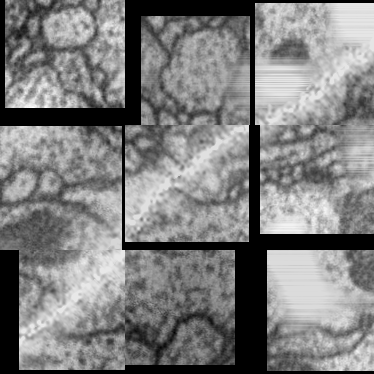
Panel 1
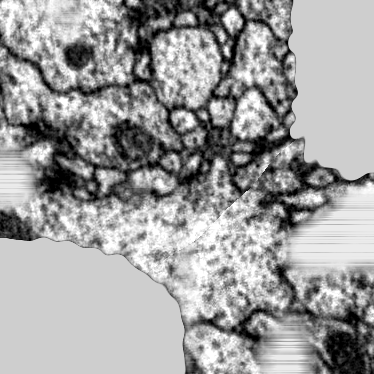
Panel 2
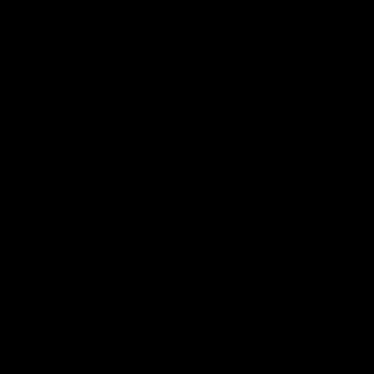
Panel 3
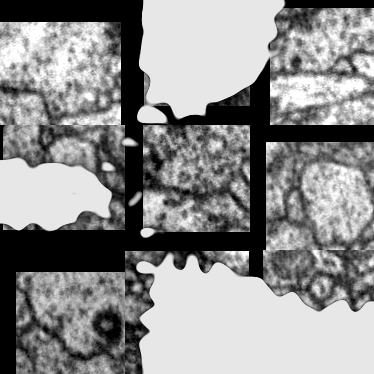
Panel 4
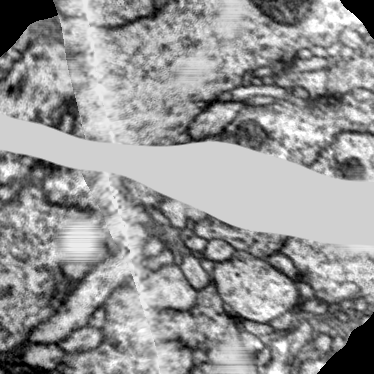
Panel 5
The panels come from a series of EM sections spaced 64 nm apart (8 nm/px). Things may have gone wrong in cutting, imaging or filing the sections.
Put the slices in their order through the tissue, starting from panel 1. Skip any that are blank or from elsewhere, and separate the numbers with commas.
1, 4, 5, 2

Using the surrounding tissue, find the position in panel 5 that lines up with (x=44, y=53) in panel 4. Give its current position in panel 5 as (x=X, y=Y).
(x=129, y=70)

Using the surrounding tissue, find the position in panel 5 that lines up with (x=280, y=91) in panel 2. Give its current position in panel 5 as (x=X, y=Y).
(x=165, y=327)

